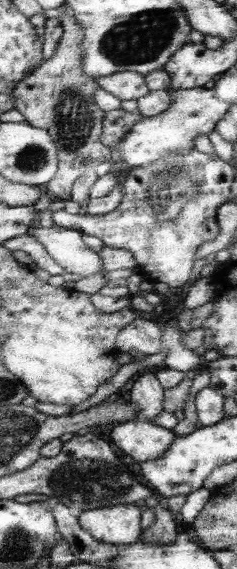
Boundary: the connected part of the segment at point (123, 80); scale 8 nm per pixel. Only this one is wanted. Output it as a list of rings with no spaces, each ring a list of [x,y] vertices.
[[[122,71],[97,80],[100,87],[122,100],[138,100],[150,90],[145,75],[134,71]]]

